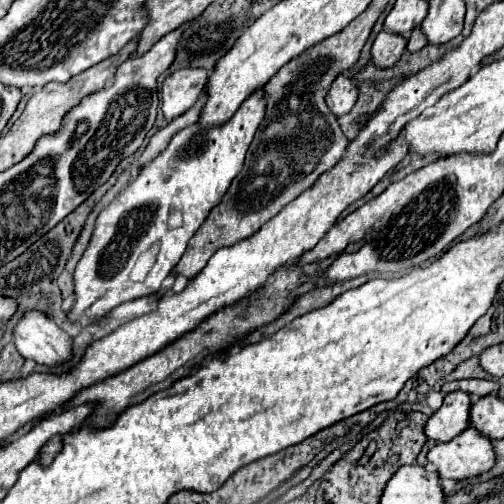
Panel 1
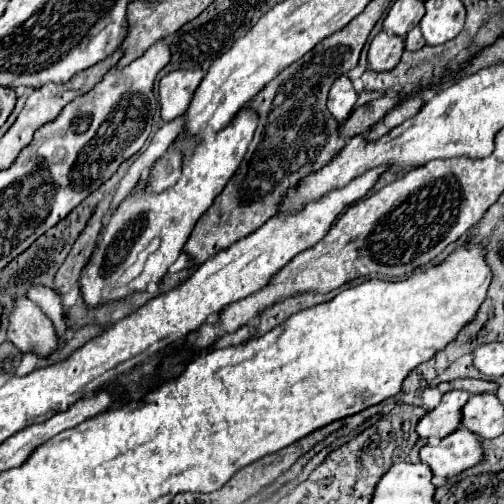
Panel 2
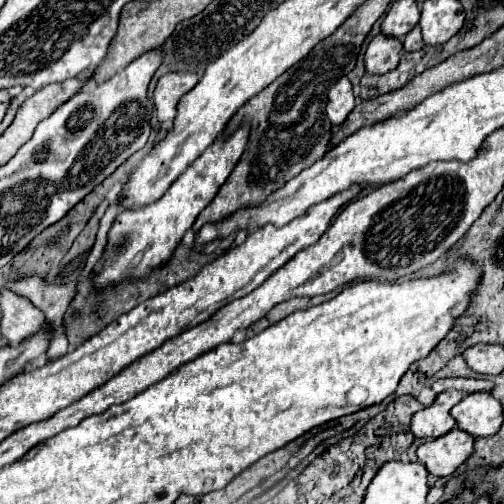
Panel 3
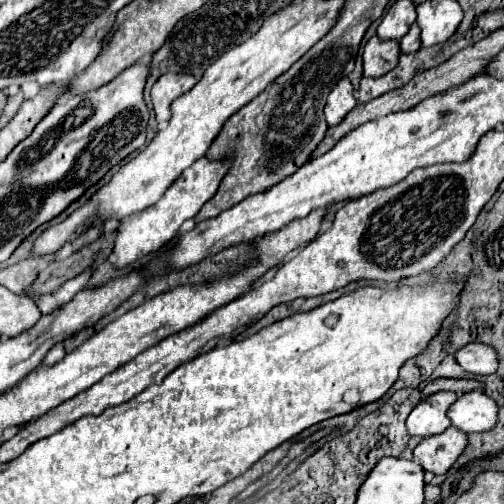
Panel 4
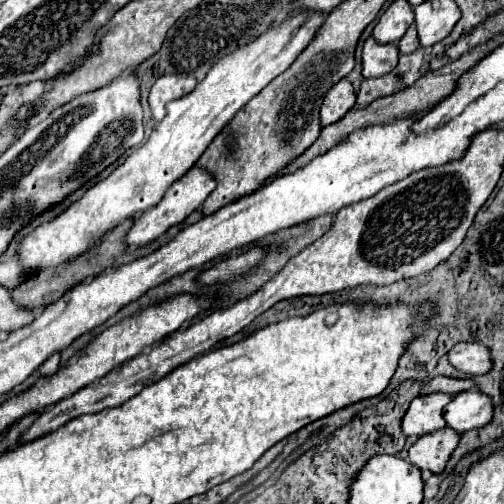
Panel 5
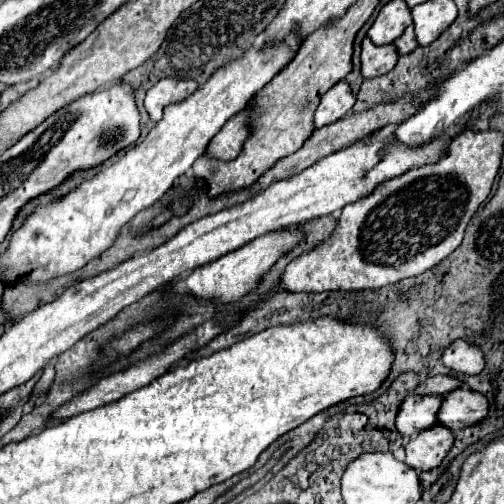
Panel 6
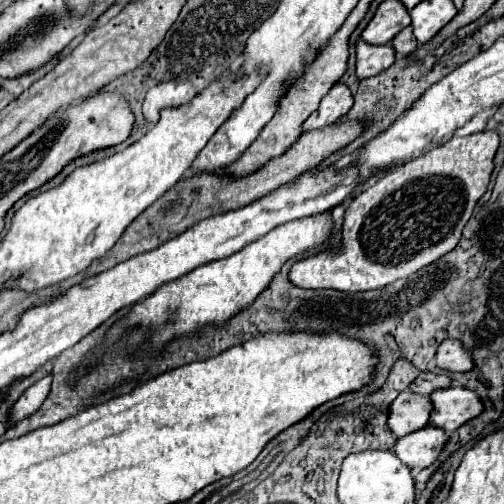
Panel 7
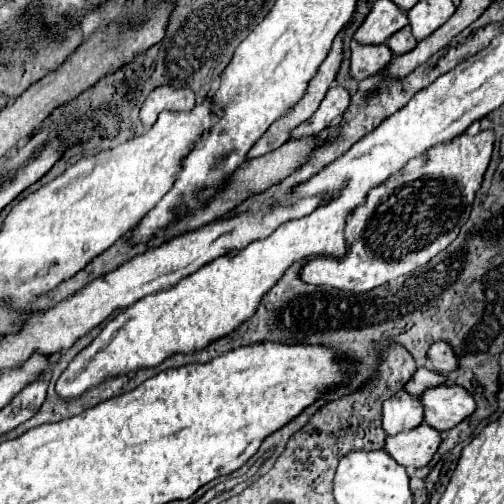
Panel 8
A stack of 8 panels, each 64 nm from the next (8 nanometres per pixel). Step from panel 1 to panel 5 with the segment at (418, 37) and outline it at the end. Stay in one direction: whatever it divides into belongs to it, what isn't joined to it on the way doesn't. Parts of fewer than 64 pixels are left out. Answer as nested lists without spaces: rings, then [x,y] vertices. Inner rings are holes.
[[[412,24],[412,26],[408,28],[408,32],[402,36],[402,40],[398,42],[398,48],[400,48],[400,54],[410,54],[410,52],[414,52],[418,46],[420,46],[418,32],[416,32],[416,26]]]

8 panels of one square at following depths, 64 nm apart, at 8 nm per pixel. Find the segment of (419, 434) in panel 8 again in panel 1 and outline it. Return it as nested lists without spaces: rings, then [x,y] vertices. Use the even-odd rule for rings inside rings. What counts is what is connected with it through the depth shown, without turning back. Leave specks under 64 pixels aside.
[[[468,428],[454,440],[434,446],[428,452],[428,462],[438,466],[440,478],[466,480],[488,472],[496,464],[496,452],[488,436]]]

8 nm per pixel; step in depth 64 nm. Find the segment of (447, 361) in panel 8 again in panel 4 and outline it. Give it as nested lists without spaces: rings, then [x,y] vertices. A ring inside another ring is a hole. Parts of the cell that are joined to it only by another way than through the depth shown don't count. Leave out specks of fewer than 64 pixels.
[[[472,342],[460,348],[454,356],[458,364],[472,374],[494,374],[498,370],[498,354],[488,344]]]

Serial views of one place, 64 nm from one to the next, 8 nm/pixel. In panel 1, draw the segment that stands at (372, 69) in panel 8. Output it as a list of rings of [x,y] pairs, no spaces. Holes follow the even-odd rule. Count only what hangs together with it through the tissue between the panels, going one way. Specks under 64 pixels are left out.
[[[382,30],[382,32],[376,36],[374,46],[372,46],[374,64],[380,66],[380,68],[390,68],[390,66],[394,66],[394,64],[400,60],[404,48],[406,48],[406,38],[404,38],[404,36]]]

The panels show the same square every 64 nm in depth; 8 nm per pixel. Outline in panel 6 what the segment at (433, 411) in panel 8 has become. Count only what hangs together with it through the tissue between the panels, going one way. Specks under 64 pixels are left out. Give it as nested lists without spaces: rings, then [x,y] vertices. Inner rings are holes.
[[[458,388],[444,396],[444,402],[438,410],[438,422],[452,432],[478,424],[488,416],[488,400],[484,394],[472,388]]]

